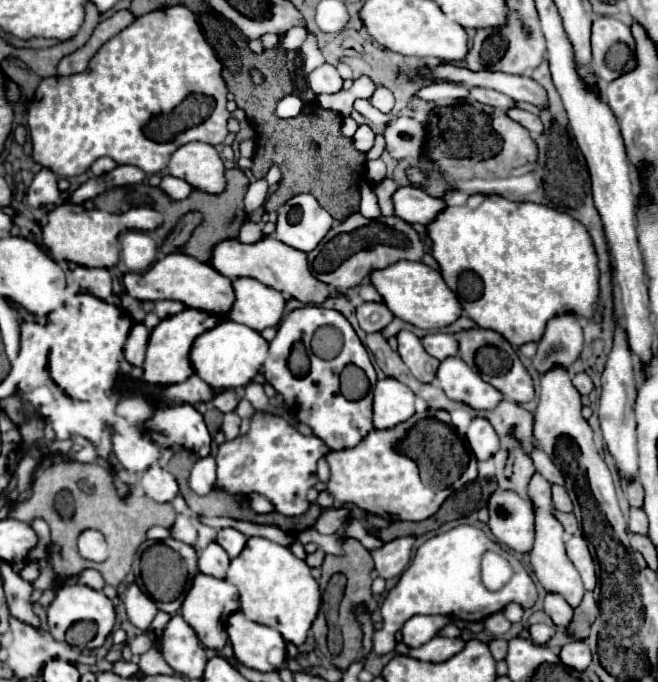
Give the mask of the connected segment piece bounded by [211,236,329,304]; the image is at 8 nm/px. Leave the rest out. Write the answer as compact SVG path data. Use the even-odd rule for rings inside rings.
M267 236L255 244L243 244L239 240L223 240L213 246L211 266L227 278L251 276L251 278L263 282L265 286L275 288L279 292L287 292L289 296L293 296L305 304L321 304L329 296L329 286L325 286L323 282L317 282L317 278L313 278L313 274L309 274L305 252L299 252L271 236Z

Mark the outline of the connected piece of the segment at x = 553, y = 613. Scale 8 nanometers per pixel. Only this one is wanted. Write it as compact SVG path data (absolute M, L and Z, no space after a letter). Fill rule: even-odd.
M547 592L545 600L543 600L543 610L551 616L551 620L557 626L563 626L563 628L573 618L573 608L565 602L565 598L561 594L555 594L555 592Z

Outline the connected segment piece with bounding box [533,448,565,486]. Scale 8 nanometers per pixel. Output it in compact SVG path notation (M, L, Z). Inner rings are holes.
M541 448L533 450L533 464L537 466L537 470L539 470L551 484L559 484L559 486L565 484L563 474L559 472L559 468L551 462L551 458L549 458Z

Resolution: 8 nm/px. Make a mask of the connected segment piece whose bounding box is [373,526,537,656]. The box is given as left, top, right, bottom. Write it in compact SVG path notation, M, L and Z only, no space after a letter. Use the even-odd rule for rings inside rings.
M455 526L453 530L429 538L425 544L421 544L415 552L415 558L411 560L409 568L401 574L395 588L389 590L385 596L385 602L381 604L381 616L383 616L383 628L373 634L373 652L377 656L385 656L395 650L395 632L401 630L405 620L409 620L415 614L443 614L443 616L455 616L463 622L481 622L487 616L501 612L509 602L519 602L523 608L531 608L537 600L537 590L521 562L503 550L497 542L489 540L479 528L475 526ZM487 550L495 550L497 554L505 556L515 574L513 578L497 592L491 592L481 582L481 556Z

